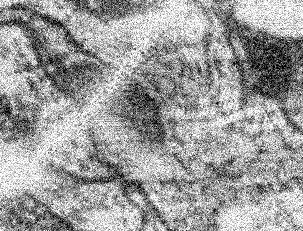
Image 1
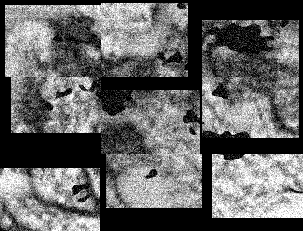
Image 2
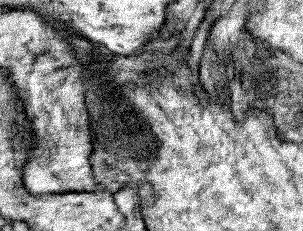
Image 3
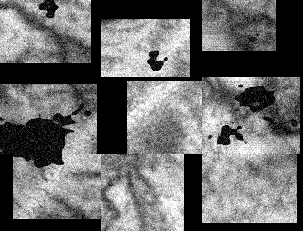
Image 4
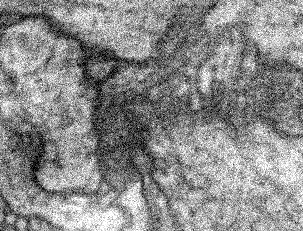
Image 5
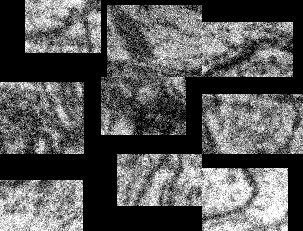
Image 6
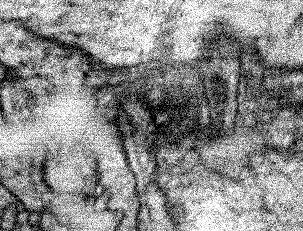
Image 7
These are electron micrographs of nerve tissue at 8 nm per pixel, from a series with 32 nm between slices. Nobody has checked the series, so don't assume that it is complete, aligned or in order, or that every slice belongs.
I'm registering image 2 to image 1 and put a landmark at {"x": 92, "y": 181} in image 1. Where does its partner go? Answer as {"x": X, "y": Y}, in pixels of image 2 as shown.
{"x": 79, "y": 214}

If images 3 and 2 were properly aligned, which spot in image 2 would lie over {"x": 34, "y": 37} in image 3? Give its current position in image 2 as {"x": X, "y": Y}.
{"x": 47, "y": 46}

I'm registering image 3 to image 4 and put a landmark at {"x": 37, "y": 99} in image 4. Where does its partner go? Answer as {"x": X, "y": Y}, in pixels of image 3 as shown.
{"x": 45, "y": 77}

